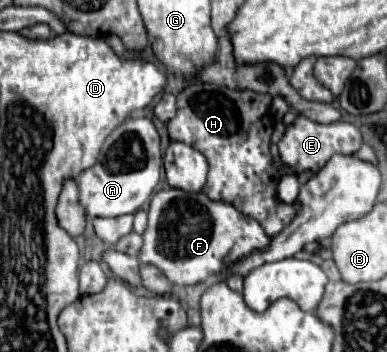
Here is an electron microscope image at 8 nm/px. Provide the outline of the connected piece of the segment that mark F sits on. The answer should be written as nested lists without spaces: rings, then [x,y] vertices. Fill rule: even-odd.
[[[177,188],[161,190],[153,196],[149,206],[149,224],[143,232],[143,248],[141,248],[141,262],[157,266],[173,284],[197,284],[207,280],[209,276],[219,274],[229,264],[237,262],[239,258],[251,254],[253,250],[265,248],[269,244],[269,238],[257,226],[255,220],[249,216],[241,216],[241,212],[229,204],[229,202],[213,202],[203,192],[191,194]]]

